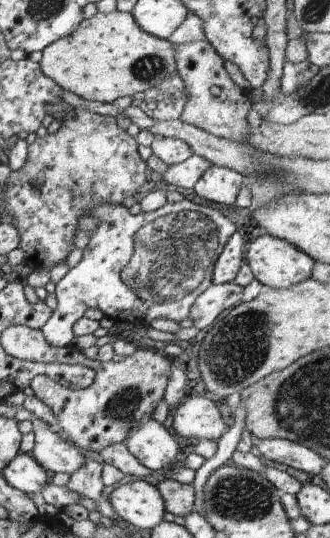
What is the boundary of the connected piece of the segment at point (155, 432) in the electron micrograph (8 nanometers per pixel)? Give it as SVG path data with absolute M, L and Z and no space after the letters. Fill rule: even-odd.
M145 419L138 426L133 426L127 434L124 441L125 447L129 450L129 453L136 457L145 467L150 470L166 469L171 470L174 466L172 463L181 457L181 450L175 438L165 426L157 422L155 419Z

